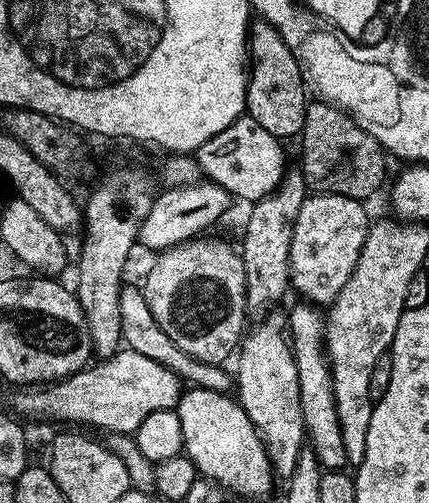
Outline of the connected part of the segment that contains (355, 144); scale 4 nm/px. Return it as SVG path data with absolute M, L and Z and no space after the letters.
M314 100L307 105L301 142L300 169L311 191L366 200L386 174L388 158L382 145L368 136L368 132L364 132L364 128L356 124L356 120L352 120L344 111L329 106L327 102Z

